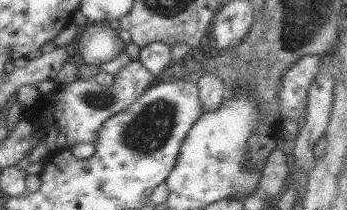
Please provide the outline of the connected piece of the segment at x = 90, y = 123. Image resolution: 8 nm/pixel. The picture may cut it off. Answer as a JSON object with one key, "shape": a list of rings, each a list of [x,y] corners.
{"shape":[[[132,59],[127,67],[123,67],[115,77],[115,83],[110,86],[99,84],[93,79],[76,80],[67,84],[62,89],[55,89],[51,95],[43,96],[32,107],[27,107],[27,119],[33,123],[39,123],[39,129],[46,132],[51,127],[55,128],[57,135],[63,133],[66,137],[65,150],[69,151],[79,143],[97,143],[97,131],[103,127],[103,122],[112,115],[125,111],[136,99],[147,91],[152,85],[158,82],[156,77],[137,59]]]}

